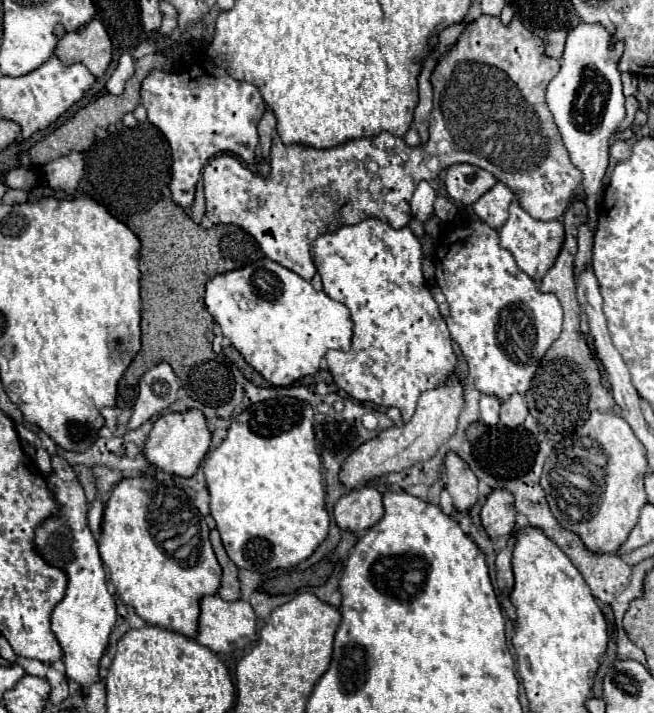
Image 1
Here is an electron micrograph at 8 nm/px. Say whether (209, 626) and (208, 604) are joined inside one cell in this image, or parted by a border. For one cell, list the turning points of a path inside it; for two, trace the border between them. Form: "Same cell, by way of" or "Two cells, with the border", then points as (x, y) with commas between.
Same cell, by way of (208, 615)

